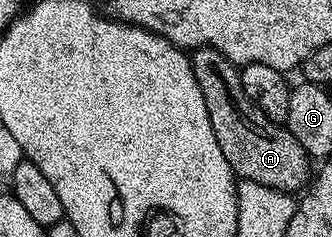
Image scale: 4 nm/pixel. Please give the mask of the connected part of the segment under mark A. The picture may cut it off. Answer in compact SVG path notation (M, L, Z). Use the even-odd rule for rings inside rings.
M208 46L190 51L189 57L201 96L205 96L205 112L209 112L213 136L217 136L217 144L221 144L221 152L225 152L225 160L229 160L236 179L265 184L289 195L294 195L295 190L302 191L313 178L312 159L286 125L269 120L265 112L245 96L239 79L240 67Z

